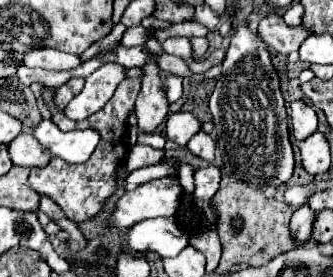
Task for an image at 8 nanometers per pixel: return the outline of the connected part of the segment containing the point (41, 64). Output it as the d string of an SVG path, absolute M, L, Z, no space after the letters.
M31 50L25 54L23 64L29 68L45 68L45 70L69 70L81 64L79 56L63 54L59 50Z

